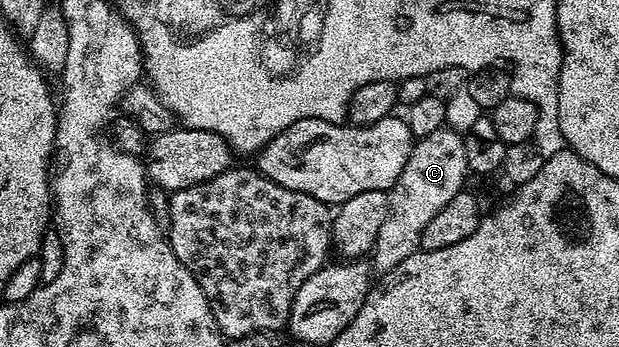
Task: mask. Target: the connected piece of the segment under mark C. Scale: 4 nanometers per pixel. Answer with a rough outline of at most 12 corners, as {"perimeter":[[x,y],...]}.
{"perimeter":[[463,137],[412,145],[369,255],[389,274],[464,189]]}

